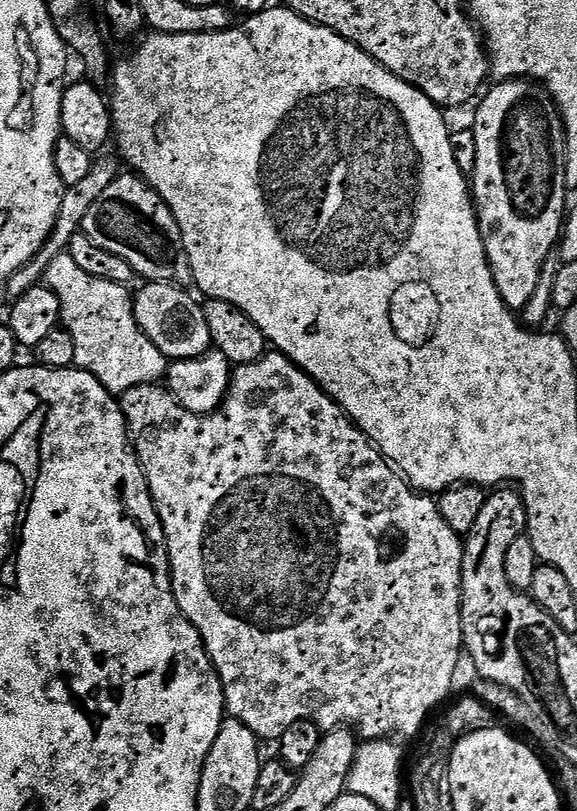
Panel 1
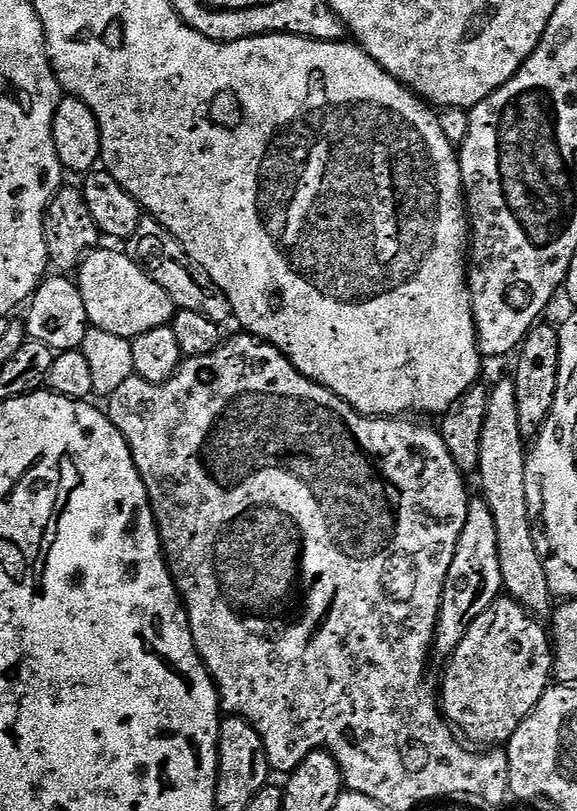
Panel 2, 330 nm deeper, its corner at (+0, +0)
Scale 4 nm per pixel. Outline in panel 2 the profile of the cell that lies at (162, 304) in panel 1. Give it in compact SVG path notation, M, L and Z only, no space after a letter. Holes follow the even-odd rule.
M104 247L89 252L78 269L78 283L82 302L86 302L89 325L110 335L127 338L171 325L172 317L178 311L172 295L157 280L153 280L135 259L132 261L120 252L111 252Z

